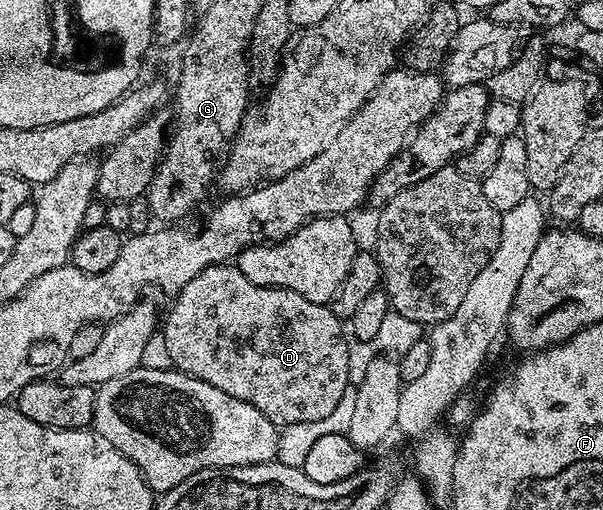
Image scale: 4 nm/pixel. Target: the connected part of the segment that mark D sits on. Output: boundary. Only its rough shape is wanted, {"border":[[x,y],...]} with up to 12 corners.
{"border":[[203,268],[163,318],[173,366],[278,428],[350,389],[324,302]]}

